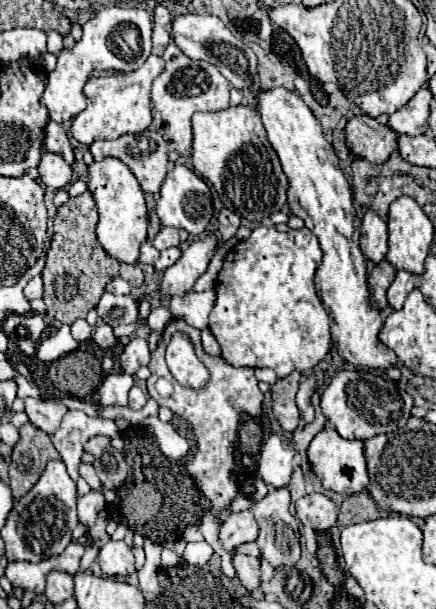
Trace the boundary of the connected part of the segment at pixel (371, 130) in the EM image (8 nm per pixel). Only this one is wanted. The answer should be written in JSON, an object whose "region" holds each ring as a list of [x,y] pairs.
{"region":[[[367,114],[353,116],[347,122],[345,136],[349,150],[373,164],[385,162],[397,150],[397,134]]]}

